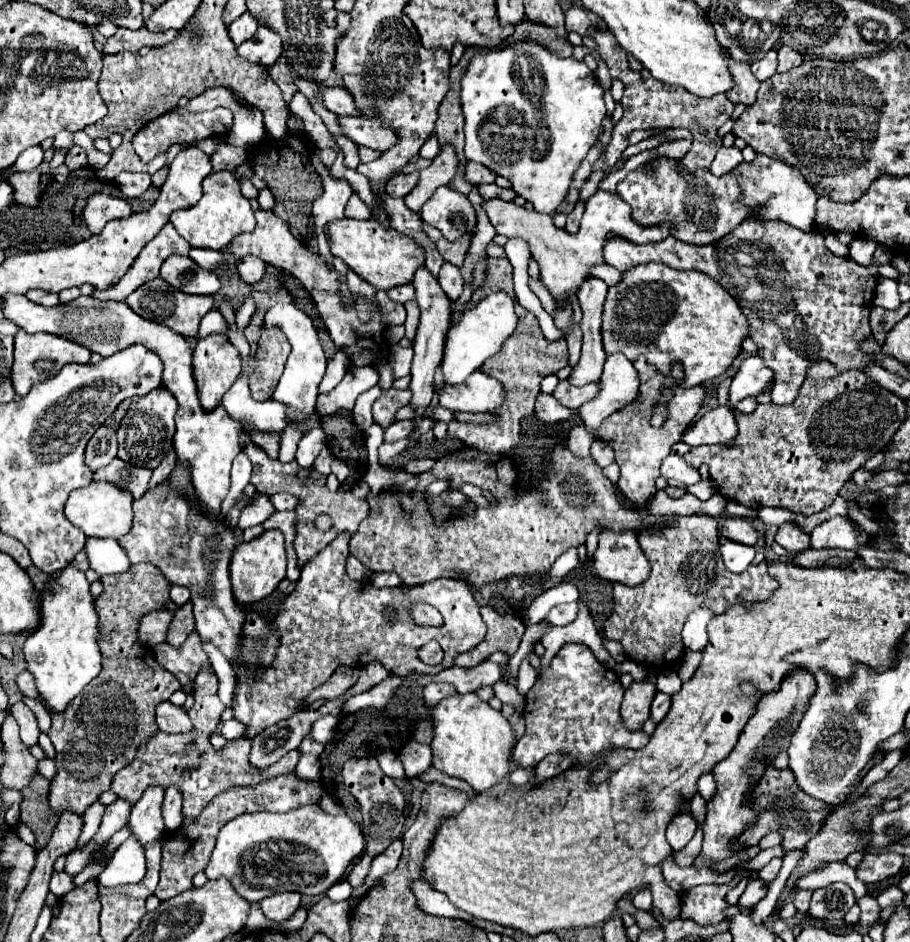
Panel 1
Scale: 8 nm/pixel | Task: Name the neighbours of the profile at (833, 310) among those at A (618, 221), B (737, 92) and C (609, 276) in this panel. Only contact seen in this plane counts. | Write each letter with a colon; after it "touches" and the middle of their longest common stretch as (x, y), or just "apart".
A: touches (629, 242)
B: apart
C: touches (614, 267)

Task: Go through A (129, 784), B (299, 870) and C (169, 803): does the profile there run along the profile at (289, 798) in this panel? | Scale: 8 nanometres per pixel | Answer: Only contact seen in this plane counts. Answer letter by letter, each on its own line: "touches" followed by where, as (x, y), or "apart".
A: touches (242, 785)
B: touches (250, 812)
C: touches (175, 829)

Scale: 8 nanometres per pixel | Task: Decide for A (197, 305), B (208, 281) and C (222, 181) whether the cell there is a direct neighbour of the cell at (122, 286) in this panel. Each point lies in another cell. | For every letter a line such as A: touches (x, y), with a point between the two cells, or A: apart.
A: touches (140, 286)
B: touches (169, 256)
C: touches (180, 234)

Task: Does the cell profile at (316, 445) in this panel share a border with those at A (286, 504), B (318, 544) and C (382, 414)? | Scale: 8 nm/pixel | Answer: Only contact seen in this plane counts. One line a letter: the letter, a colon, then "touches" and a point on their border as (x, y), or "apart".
A: apart
B: touches (302, 466)
C: apart

